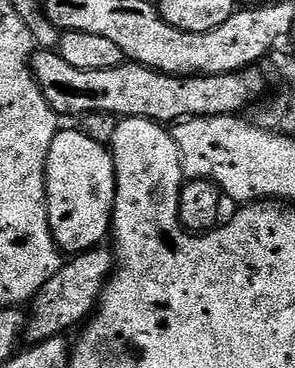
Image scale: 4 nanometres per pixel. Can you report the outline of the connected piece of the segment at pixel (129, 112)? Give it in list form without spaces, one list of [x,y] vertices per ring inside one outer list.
[[[54,49],[35,50],[30,56],[30,69],[34,72],[34,79],[44,93],[48,105],[59,117],[77,117],[99,111],[124,119],[151,119],[153,123],[173,125],[199,115],[232,115],[241,112],[241,107],[256,102],[266,91],[266,79],[258,69],[233,71],[227,75],[162,75],[158,71],[153,71],[151,67],[141,67],[139,63],[123,61],[120,66],[112,69],[89,71],[72,69],[72,65],[60,58]]]

